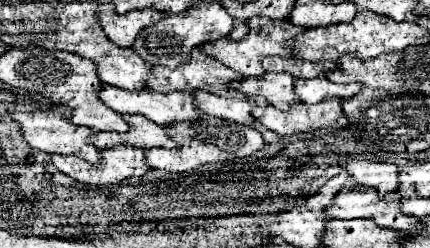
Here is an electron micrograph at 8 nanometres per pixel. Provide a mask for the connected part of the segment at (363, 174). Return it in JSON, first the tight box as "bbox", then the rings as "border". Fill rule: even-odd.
{"bbox":[347,161,399,197],"border":[[[347,161],[347,171],[355,177],[359,185],[369,185],[377,189],[381,197],[393,193],[399,187],[397,165],[373,163],[373,161]]]}

